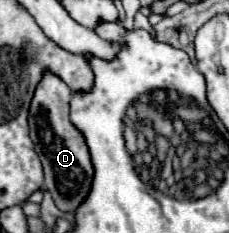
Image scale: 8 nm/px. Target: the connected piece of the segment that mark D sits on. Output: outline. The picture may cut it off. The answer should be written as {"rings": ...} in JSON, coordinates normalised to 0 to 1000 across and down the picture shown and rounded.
{"rings":[[[205,309],[135,429],[127,549],[135,601],[197,730],[197,807],[223,824],[231,867],[266,910],[328,918],[328,901],[389,841],[415,721],[397,704],[389,635],[371,618],[362,575],[328,549],[328,532],[301,506],[301,438],[310,386],[293,378],[293,361],[275,361],[275,343],[258,343],[240,318]]]}

